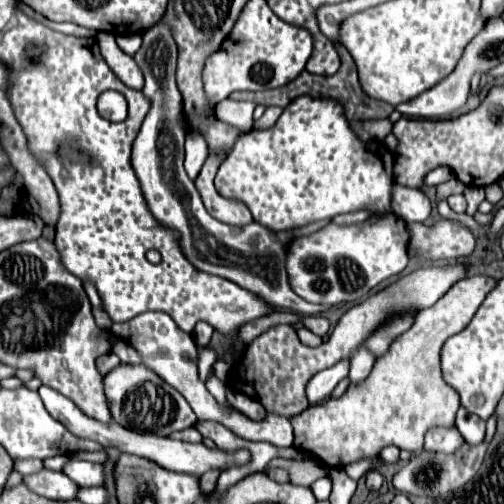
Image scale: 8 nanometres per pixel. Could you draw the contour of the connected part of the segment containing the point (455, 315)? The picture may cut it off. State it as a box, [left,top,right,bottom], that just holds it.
[292,275,498,467]

